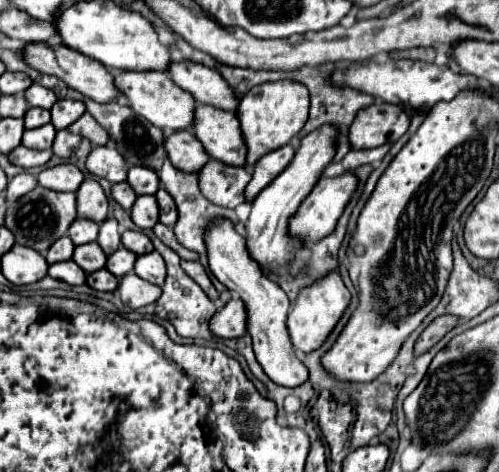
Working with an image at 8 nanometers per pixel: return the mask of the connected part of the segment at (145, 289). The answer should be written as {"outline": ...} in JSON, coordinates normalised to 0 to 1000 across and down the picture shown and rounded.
{"outline":[[[267,574],[255,578],[242,595],[238,595],[238,625],[242,638],[263,650],[263,655],[279,655],[291,646],[303,646],[315,638],[315,629],[323,629],[323,608],[295,600],[291,591],[275,587]]]}

